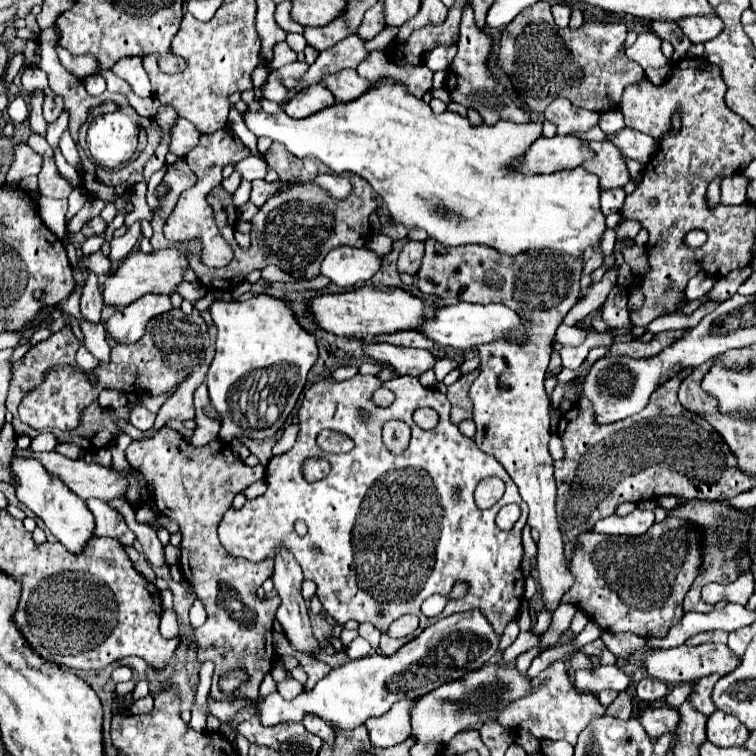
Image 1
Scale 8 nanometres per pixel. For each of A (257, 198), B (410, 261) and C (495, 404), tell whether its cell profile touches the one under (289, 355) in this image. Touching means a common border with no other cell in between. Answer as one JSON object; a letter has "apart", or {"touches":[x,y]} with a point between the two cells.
{"A":"apart","B":"apart","C":"apart"}

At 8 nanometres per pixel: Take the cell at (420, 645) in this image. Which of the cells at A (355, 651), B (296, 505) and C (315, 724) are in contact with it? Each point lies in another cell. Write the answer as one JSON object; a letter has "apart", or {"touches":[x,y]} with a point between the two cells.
{"A":{"touches":[360,657]},"B":{"touches":[445,617]},"C":{"touches":[321,718]}}

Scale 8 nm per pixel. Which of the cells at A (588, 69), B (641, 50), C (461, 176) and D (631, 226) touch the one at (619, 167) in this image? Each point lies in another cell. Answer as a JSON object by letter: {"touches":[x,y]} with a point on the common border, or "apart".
{"A":"apart","B":"apart","C":{"touches":[594,175]},"D":"apart"}

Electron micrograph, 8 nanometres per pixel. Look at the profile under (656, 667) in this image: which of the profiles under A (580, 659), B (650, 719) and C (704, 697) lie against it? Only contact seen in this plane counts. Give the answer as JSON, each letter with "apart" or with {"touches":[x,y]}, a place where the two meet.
{"A":"apart","B":"apart","C":{"touches":[710,674]}}

